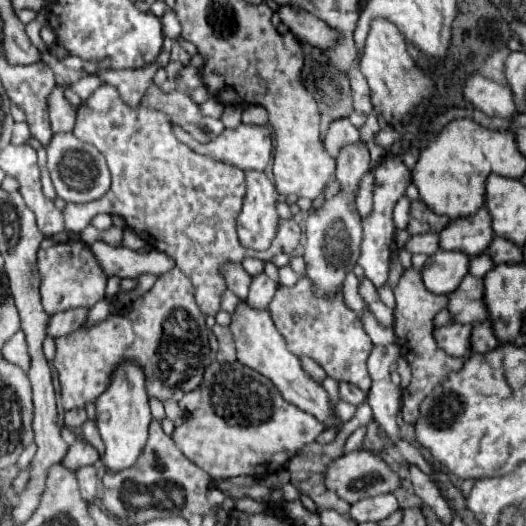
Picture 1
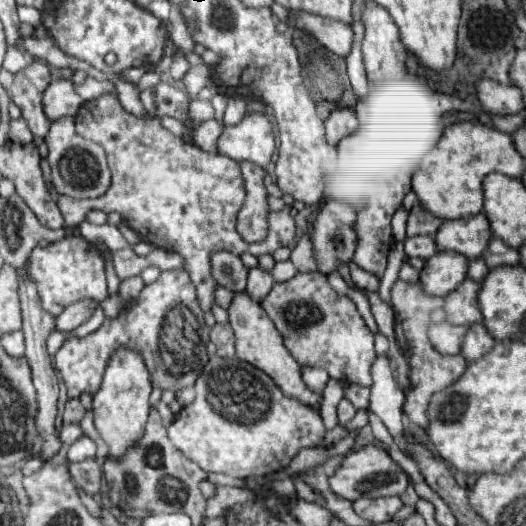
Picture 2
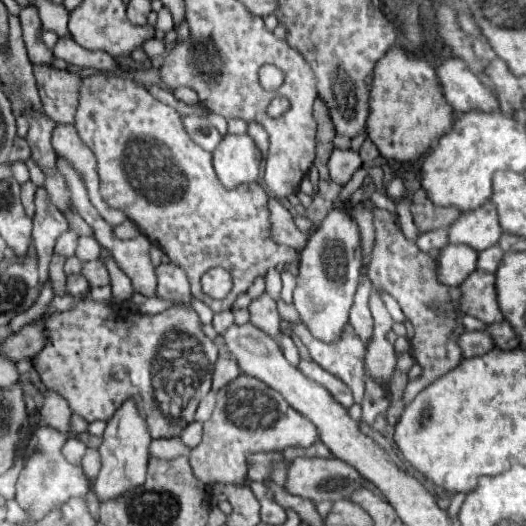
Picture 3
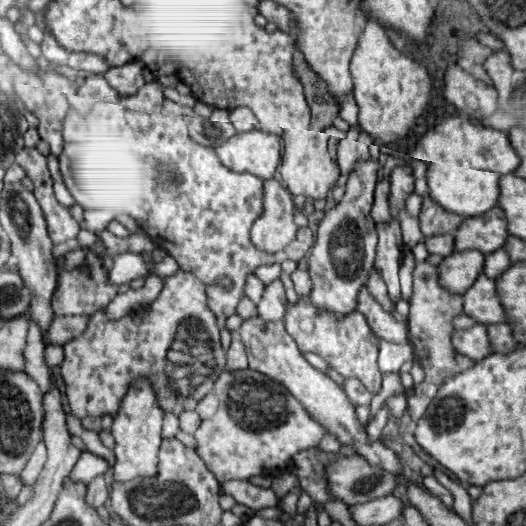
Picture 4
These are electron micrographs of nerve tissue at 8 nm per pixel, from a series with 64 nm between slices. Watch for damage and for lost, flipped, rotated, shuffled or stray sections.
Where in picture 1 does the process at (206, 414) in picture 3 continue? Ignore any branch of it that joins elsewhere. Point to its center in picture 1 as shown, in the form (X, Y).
(192, 401)

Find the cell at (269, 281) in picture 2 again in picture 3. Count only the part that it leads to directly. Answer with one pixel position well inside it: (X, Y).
(264, 312)

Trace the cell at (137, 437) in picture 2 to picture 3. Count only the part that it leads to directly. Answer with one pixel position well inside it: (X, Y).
(124, 455)

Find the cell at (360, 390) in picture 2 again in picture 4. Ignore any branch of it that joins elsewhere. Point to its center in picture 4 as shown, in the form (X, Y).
(359, 396)

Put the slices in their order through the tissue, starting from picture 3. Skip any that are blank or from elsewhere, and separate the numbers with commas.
3, 4, 1, 2

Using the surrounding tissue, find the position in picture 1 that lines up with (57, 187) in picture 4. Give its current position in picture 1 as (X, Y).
(46, 185)

